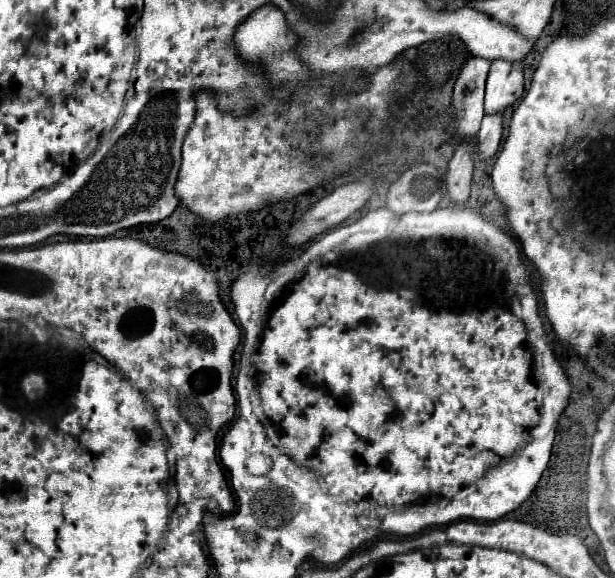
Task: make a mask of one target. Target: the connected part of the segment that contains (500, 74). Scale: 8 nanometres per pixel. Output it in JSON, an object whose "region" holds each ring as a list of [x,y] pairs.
{"region":[[[497,60],[491,64],[485,90],[485,114],[501,114],[523,94],[521,62]]]}

